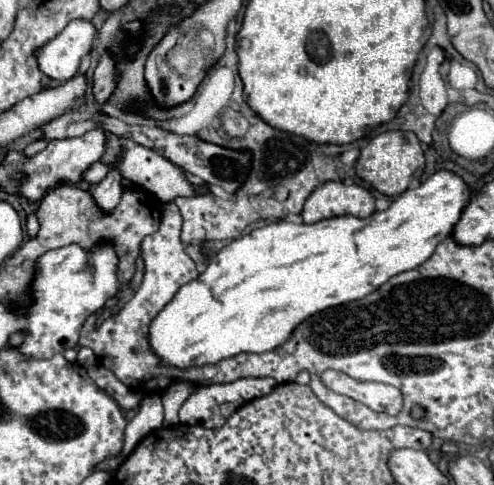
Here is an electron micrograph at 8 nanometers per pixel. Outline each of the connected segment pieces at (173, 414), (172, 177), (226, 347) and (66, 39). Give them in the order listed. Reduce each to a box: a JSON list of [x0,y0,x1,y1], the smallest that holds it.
[[162,382,198,426],[114,144,198,202],[150,170,470,368],[36,20,96,80]]

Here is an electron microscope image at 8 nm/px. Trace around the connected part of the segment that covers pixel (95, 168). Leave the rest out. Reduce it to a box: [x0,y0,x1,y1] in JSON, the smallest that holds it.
[82,162,110,184]

